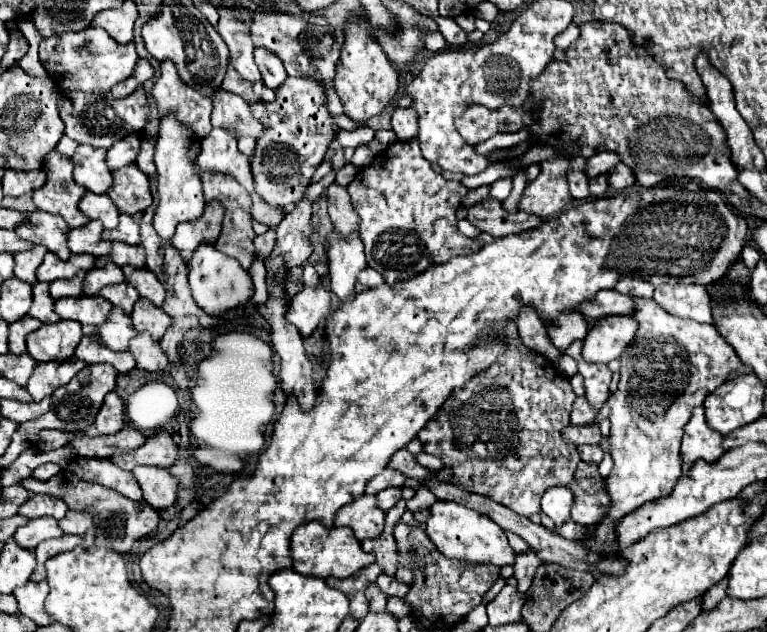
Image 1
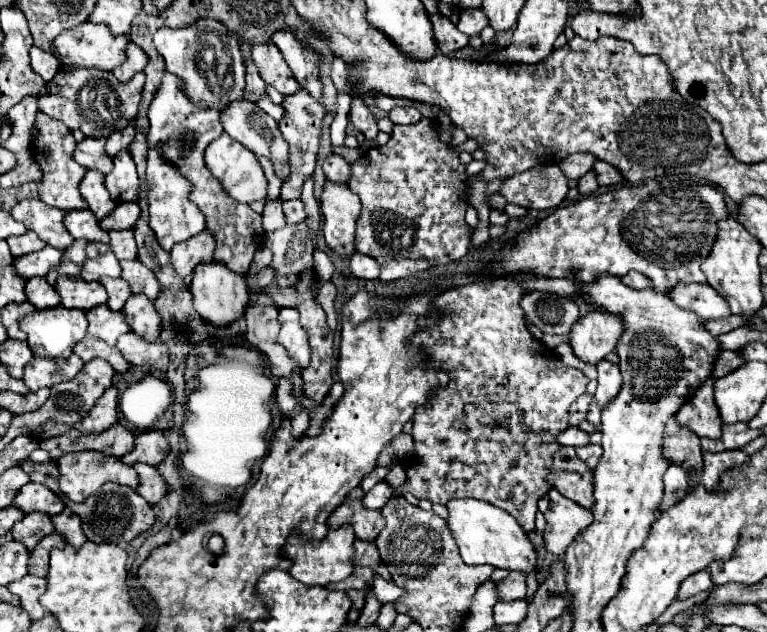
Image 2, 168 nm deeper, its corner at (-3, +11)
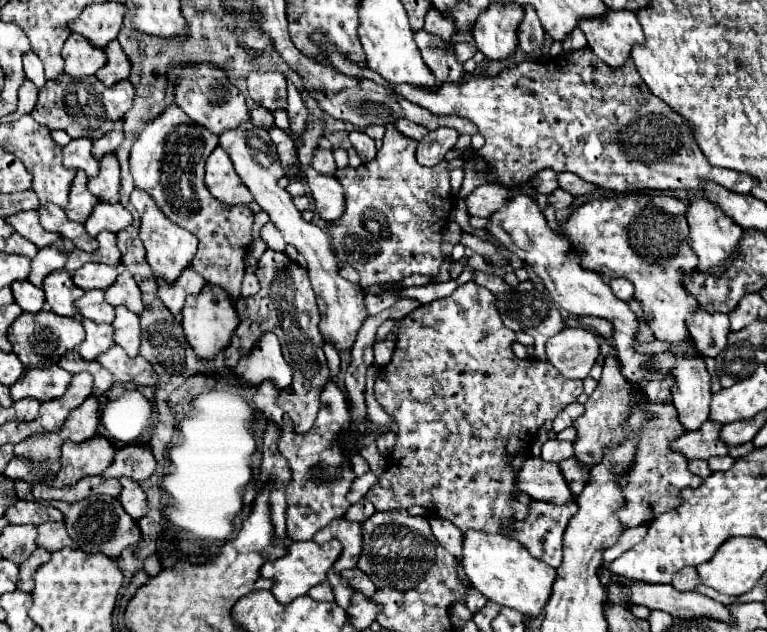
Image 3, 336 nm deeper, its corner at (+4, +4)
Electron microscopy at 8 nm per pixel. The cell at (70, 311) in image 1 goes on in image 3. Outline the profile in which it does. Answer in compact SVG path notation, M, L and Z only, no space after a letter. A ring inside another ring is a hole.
M62 269L62 271L50 273L44 279L42 289L46 293L46 303L54 313L70 315L70 317L74 317L78 313L74 303L76 303L76 299L80 299L84 295L84 291L72 283L72 277L68 271Z

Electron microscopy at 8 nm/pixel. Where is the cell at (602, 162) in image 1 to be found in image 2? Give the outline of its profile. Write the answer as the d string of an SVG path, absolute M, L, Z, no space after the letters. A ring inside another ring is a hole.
M571 154L567 156L565 160L561 160L557 166L563 170L563 174L569 178L569 180L577 180L581 176L585 176L591 166L593 166L593 156L585 156L585 154Z

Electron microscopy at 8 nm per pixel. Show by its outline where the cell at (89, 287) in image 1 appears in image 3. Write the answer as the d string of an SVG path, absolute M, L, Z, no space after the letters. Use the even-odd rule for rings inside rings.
M86 263L74 273L74 283L84 289L106 289L118 277L118 269L104 263Z

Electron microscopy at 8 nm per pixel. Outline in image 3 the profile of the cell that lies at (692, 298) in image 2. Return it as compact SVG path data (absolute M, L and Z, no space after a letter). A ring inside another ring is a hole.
M698 307L690 313L686 325L694 339L694 345L700 349L702 355L716 357L726 347L726 339L730 333L728 315L708 313L704 307Z

